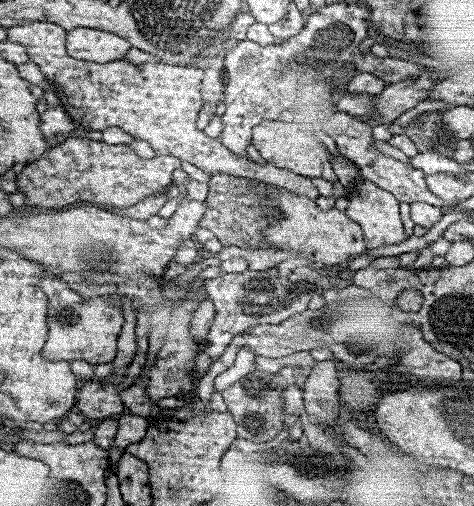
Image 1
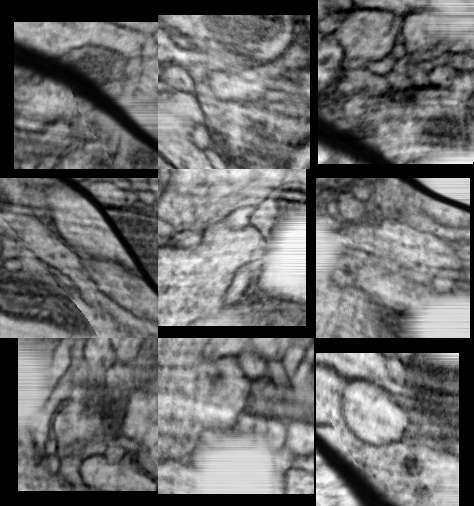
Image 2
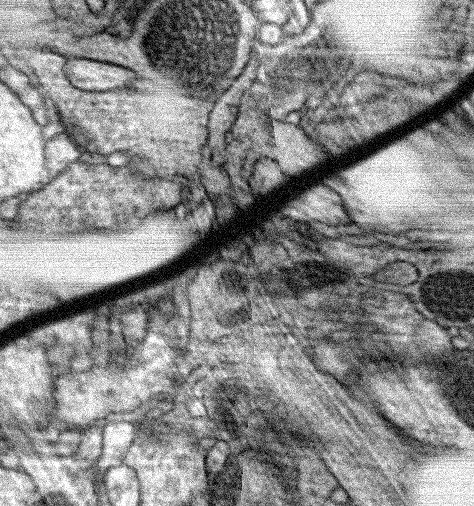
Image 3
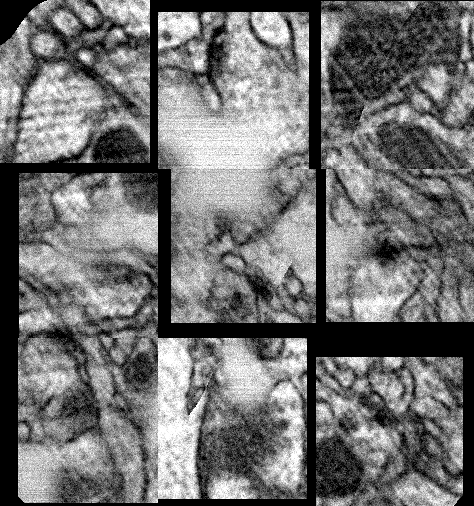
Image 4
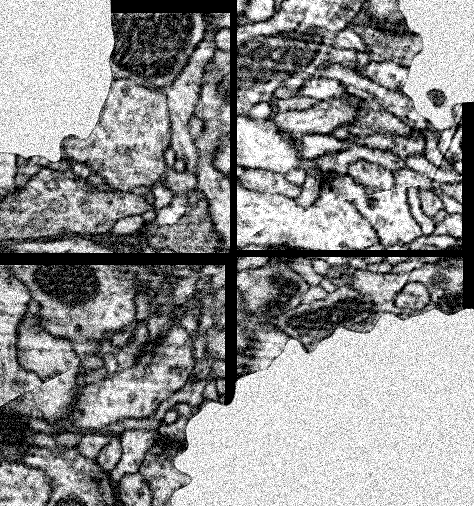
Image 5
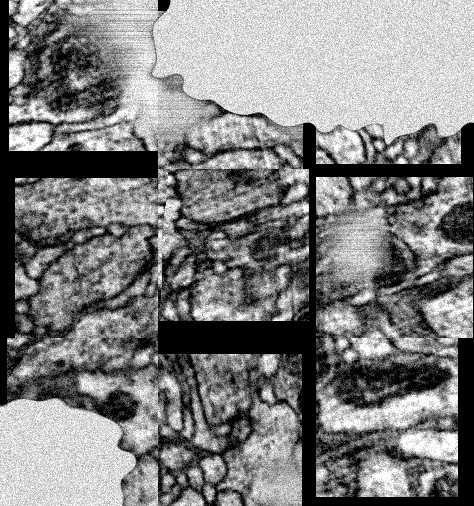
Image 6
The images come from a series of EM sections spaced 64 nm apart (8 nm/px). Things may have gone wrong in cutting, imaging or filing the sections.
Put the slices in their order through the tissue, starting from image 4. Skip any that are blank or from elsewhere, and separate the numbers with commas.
4, 5, 3, 1, 6, 2

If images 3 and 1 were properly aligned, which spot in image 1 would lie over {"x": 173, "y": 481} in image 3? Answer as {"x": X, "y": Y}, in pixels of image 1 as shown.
{"x": 186, "y": 480}

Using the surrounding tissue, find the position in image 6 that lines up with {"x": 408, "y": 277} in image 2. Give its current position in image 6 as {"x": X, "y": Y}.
{"x": 102, "y": 358}

